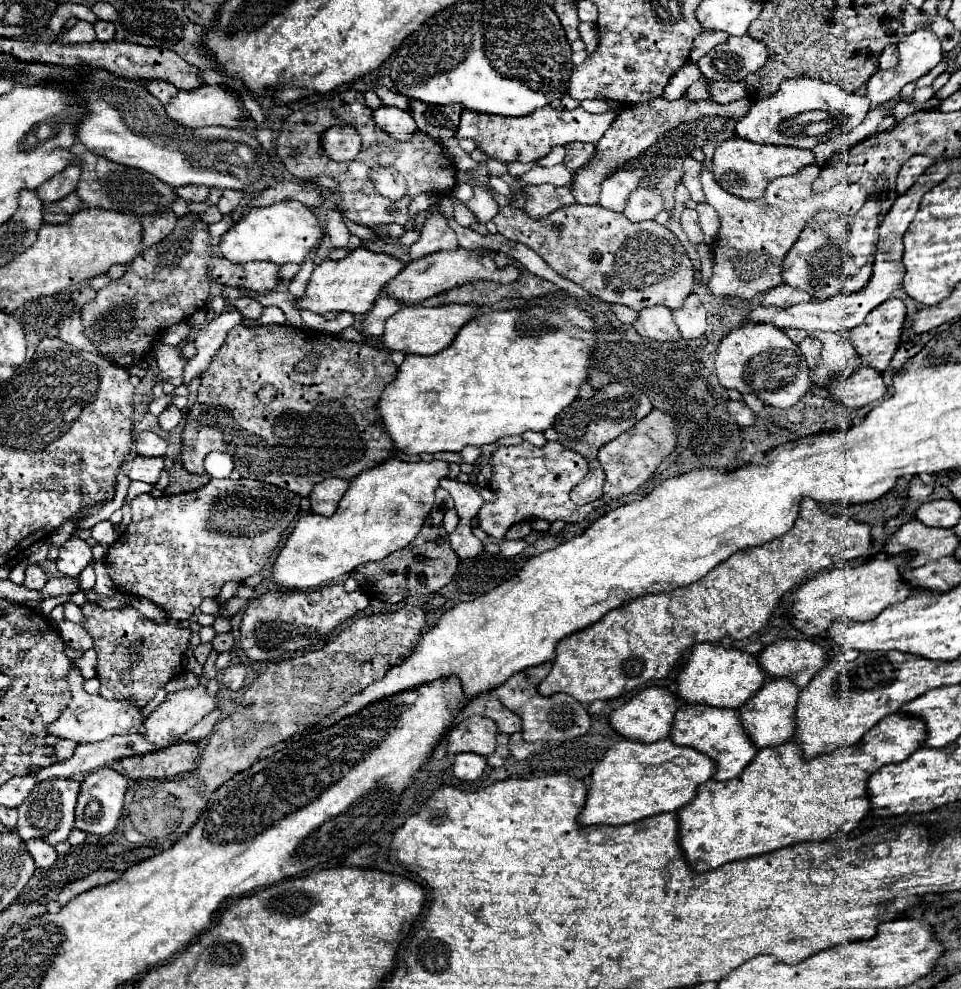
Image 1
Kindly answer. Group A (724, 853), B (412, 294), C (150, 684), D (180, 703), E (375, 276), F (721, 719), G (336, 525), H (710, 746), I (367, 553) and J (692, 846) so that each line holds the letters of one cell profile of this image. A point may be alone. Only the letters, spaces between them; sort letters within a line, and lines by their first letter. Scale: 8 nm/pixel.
A J
B
C
D
E
F H
G I

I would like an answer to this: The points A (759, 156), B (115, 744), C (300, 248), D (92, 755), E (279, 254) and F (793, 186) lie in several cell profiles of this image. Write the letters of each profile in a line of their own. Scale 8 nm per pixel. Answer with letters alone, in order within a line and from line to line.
A
B D
C E
F

